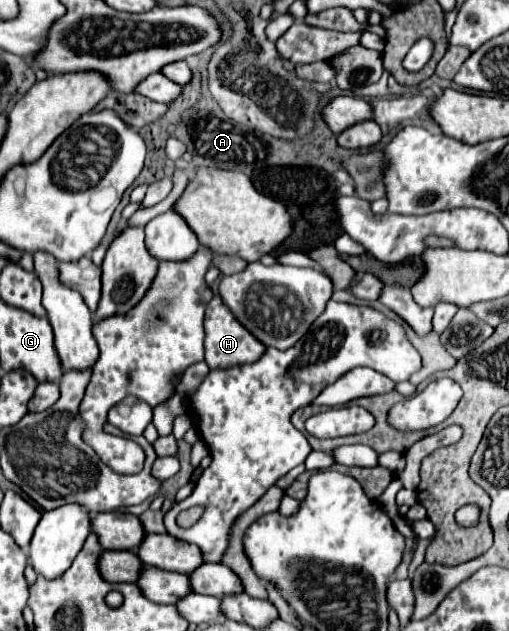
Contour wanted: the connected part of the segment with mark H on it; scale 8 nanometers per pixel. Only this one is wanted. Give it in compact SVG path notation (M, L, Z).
M215 295L207 307L205 313L205 363L209 365L209 369L229 369L235 365L249 365L259 361L267 347L255 339L253 333L249 333L239 321L237 317L231 313L231 309L223 303L223 299L219 295Z

